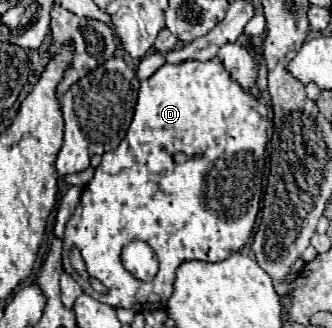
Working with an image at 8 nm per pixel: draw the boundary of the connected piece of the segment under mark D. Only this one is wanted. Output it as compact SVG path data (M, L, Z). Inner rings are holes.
M218 57L176 65L164 63L152 77L140 81L138 103L126 137L114 151L102 155L102 163L98 165L92 181L84 187L82 199L66 223L62 239L64 271L80 283L84 293L100 303L134 311L154 311L166 307L172 295L176 267L182 261L198 259L216 263L240 251L250 239L260 211L260 165L266 165L264 153L268 143L266 113L268 107L260 103L252 91L242 89L242 85L222 67ZM134 239L150 243L160 263L160 271L150 283L130 275L120 261L122 247ZM72 245L80 249L90 277L98 279L106 287L104 293L94 291L94 287L72 269L68 259L68 249Z

